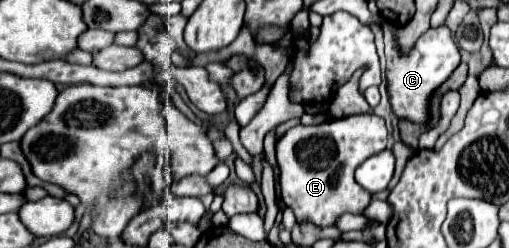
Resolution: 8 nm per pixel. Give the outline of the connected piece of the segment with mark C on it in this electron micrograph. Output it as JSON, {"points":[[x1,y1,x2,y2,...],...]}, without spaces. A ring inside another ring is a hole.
{"points":[[384,21,382,25,384,31,384,43,386,43,386,77,388,77,388,95,392,109,398,117,416,121,416,123,426,123,428,121,428,101,434,89,444,83,452,71,460,63,460,49,446,25,432,27,428,29,420,41,416,41,412,53,408,57,396,57,396,49,392,49,392,33,396,31,394,25,388,25]]}

